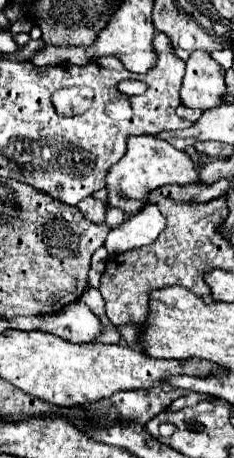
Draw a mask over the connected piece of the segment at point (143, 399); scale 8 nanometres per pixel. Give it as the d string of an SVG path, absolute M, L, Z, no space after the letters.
M153 387L137 391L119 391L117 395L103 399L101 403L111 403L113 407L117 407L123 419L137 419L139 423L147 423L179 397L183 397L183 389Z

